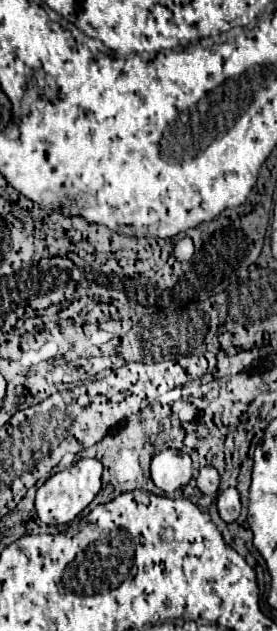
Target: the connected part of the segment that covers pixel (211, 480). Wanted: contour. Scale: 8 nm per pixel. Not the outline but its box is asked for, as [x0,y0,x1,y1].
[197,466,219,494]

